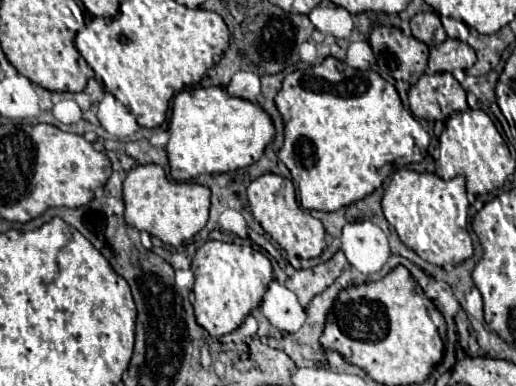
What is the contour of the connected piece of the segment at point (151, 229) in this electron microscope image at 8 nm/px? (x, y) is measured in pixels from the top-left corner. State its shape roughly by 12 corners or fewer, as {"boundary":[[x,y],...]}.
{"boundary":[[156,164],[122,184],[124,222],[174,248],[208,220],[210,190]]}

